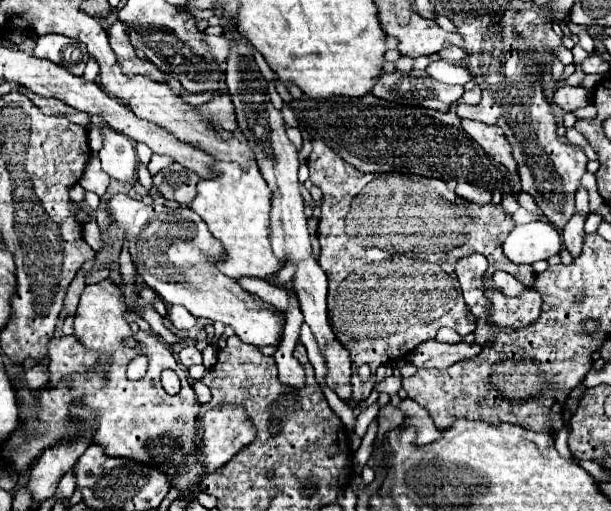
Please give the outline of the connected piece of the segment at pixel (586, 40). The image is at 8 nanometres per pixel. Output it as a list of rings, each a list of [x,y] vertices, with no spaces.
[[[568,23],[568,27],[570,27],[570,31],[572,31],[572,33],[576,33],[576,35],[580,37],[578,45],[580,45],[582,49],[586,49],[586,51],[588,51],[588,55],[592,55],[592,53],[594,53],[594,41],[592,41],[592,37],[584,31],[584,27],[574,25],[574,23]]]

